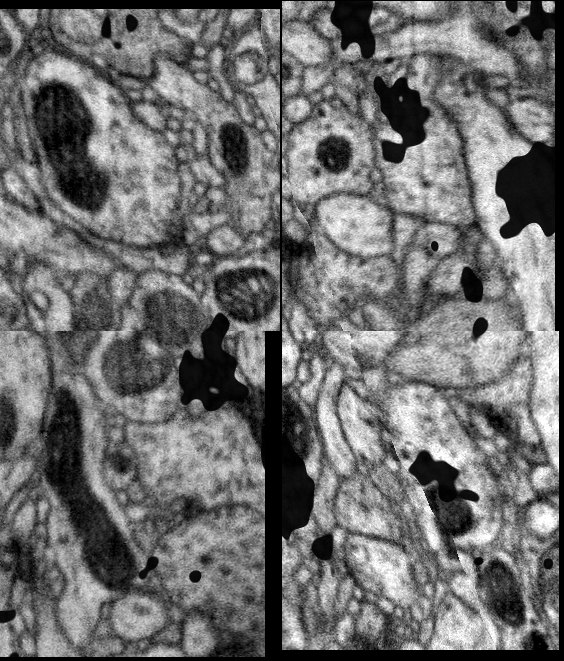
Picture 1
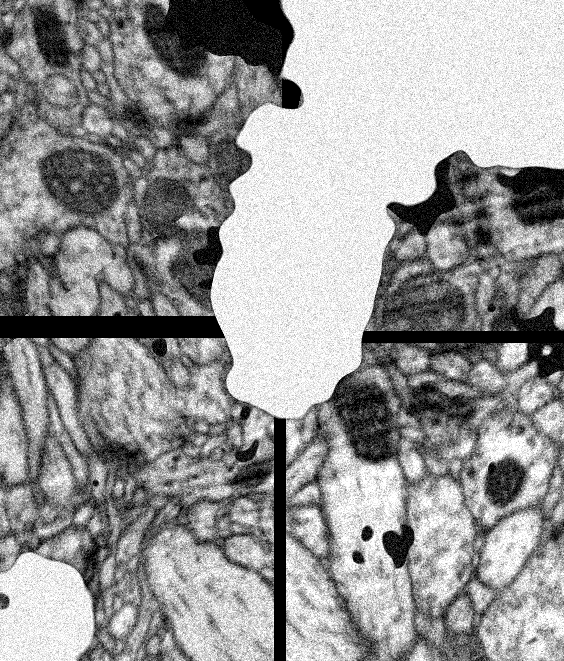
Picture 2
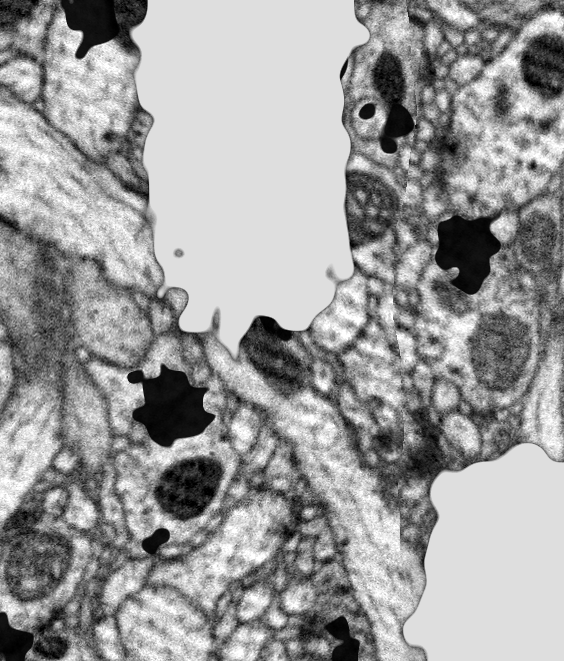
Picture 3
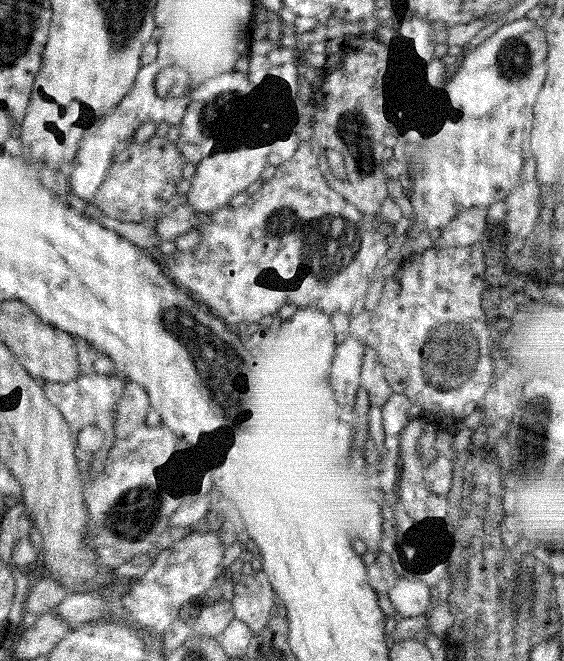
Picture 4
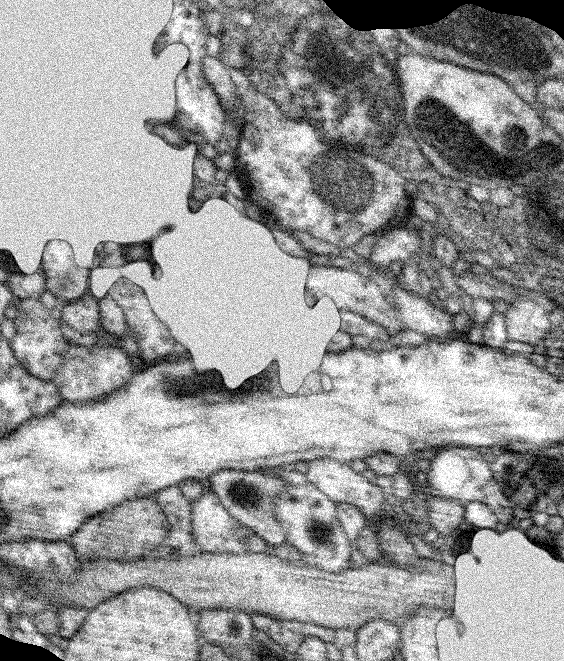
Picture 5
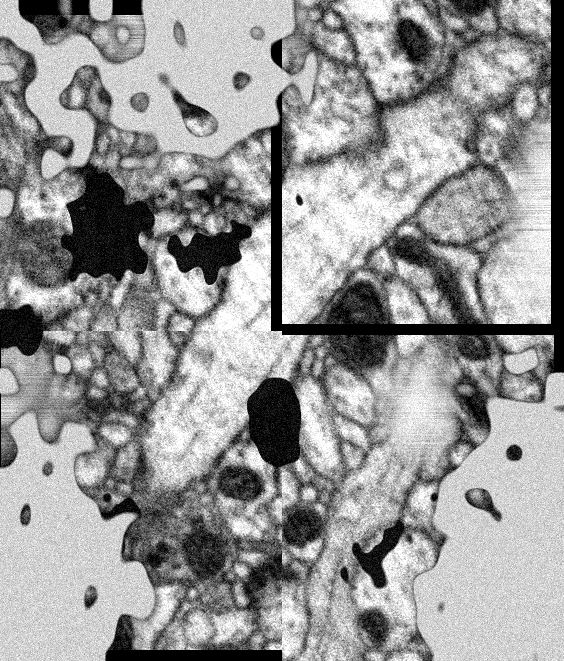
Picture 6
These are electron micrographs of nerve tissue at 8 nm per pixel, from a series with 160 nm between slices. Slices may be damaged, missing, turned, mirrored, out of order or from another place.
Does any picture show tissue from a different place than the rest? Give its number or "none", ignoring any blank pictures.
none

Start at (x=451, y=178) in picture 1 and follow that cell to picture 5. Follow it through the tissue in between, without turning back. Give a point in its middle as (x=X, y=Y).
(x=38, y=343)

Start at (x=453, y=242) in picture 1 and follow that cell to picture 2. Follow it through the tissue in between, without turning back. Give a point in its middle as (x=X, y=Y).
(x=460, y=616)

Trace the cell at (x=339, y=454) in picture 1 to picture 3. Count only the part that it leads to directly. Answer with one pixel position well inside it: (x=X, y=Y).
(x=280, y=474)

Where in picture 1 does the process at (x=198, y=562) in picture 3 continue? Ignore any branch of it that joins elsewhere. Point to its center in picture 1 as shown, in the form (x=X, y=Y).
(x=386, y=569)

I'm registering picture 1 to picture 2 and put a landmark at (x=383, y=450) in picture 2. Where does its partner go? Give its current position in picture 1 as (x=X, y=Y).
(x=435, y=83)

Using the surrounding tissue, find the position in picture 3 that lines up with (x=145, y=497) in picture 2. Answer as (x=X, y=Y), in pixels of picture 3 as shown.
(x=371, y=488)

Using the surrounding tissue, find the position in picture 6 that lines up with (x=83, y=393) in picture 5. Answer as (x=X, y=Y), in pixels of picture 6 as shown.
(x=353, y=111)

